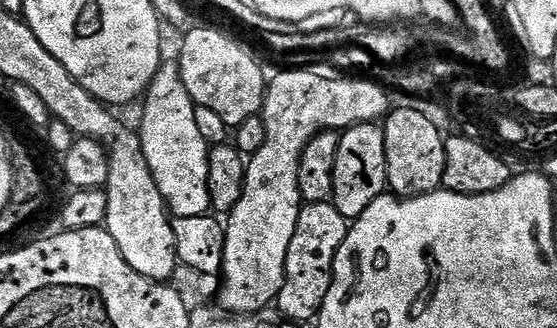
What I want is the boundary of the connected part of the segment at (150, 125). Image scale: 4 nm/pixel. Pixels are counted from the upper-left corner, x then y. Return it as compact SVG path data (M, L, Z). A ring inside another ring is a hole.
M163 61L150 81L141 106L140 137L144 160L148 160L148 168L156 180L156 188L160 188L160 196L166 202L167 210L174 218L209 215L212 210L208 192L210 150L204 136L200 136L195 104L192 96L188 96L188 88L184 88L177 61Z

